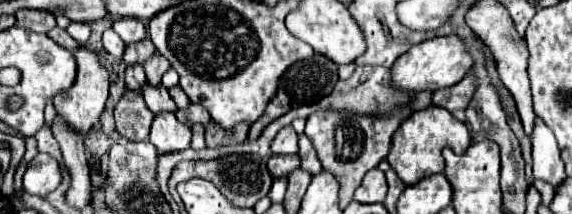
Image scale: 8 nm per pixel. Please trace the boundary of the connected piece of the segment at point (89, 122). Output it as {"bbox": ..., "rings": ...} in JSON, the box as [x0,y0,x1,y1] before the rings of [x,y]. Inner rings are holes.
{"bbox":[54,46,108,134],"rings":[[[78,46],[74,50],[74,58],[76,58],[76,82],[68,88],[62,90],[60,94],[54,96],[54,106],[56,112],[64,116],[64,120],[80,134],[86,134],[90,130],[94,130],[94,126],[100,122],[100,114],[104,110],[104,102],[108,98],[108,70],[102,66],[102,62],[98,60],[96,52],[92,52],[88,46]]]}

